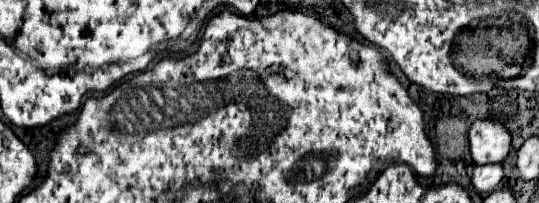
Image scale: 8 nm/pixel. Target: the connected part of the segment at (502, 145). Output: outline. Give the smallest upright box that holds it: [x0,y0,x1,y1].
[468,120,510,164]

